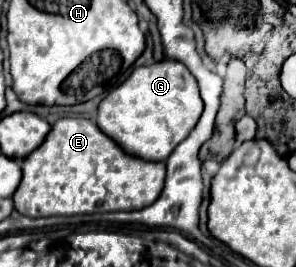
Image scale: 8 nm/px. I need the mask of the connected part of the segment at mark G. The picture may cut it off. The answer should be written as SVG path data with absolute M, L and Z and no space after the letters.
M163 60L151 66L135 68L119 88L109 92L99 104L95 124L129 156L143 160L165 160L195 128L201 112L203 100L193 74L181 62Z

